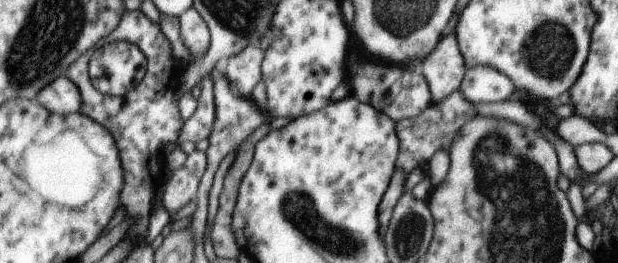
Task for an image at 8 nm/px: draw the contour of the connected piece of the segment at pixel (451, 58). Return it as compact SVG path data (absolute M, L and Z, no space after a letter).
M454 31L443 37L437 47L418 67L423 72L431 92L431 103L439 103L453 91L460 89L466 67L459 53Z

